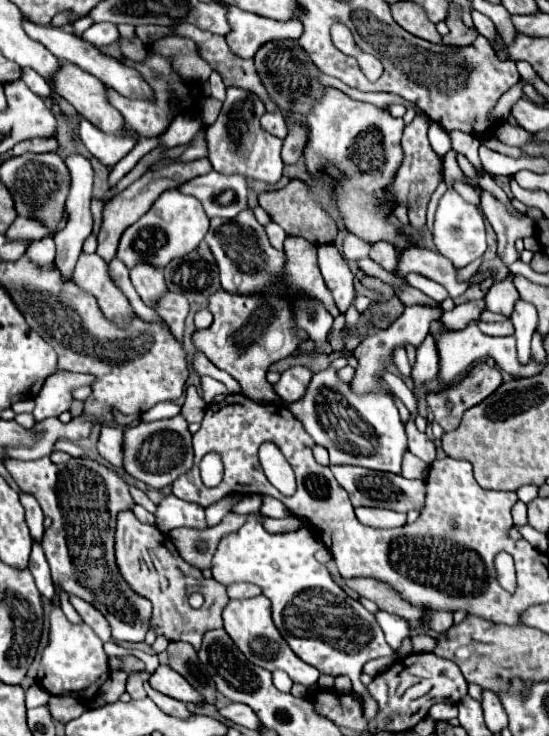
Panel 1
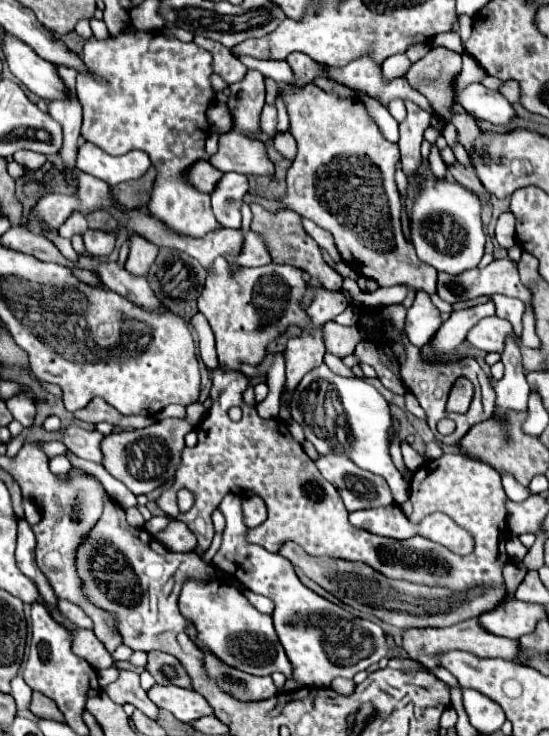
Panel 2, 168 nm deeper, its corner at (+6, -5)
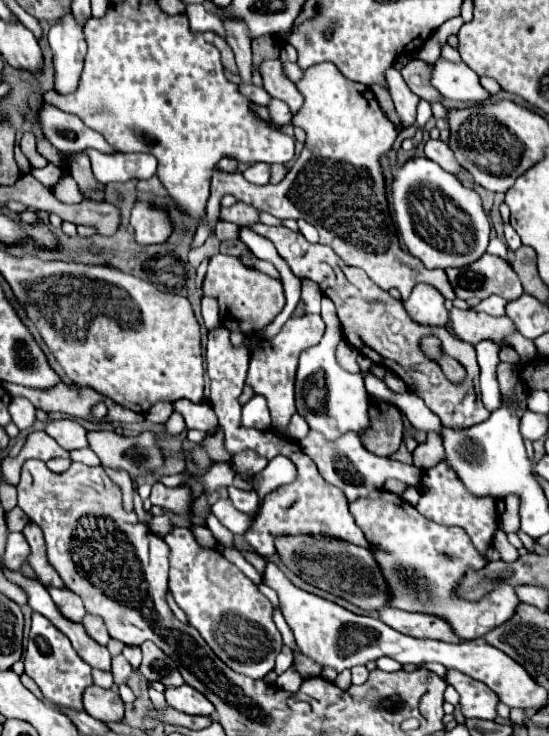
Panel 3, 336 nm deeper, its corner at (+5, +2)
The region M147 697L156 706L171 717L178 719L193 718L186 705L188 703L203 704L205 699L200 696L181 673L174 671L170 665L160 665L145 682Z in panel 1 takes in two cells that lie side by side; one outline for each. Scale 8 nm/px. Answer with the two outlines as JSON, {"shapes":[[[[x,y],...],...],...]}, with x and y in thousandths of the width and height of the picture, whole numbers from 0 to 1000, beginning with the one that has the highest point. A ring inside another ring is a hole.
{"shapes":[[[[291,904],[273,918],[270,927],[277,936],[304,947],[313,947],[335,955],[370,957],[373,950],[364,946],[350,931],[335,923],[330,914],[317,912],[310,904]]],[[[264,927],[264,936],[268,947],[277,950],[284,959],[288,959],[295,967],[302,969],[302,971],[311,971],[311,974],[332,978],[352,976],[350,969],[342,965],[342,961],[339,961],[341,955],[290,942],[290,939],[277,936],[268,927]]]]}

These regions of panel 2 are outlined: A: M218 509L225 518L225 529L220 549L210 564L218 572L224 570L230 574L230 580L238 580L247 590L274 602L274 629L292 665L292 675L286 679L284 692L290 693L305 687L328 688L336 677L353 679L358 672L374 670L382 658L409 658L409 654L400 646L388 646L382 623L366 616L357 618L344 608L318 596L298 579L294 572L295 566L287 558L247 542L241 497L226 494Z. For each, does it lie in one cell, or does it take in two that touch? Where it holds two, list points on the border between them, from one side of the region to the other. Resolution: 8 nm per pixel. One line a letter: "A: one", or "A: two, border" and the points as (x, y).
A: one

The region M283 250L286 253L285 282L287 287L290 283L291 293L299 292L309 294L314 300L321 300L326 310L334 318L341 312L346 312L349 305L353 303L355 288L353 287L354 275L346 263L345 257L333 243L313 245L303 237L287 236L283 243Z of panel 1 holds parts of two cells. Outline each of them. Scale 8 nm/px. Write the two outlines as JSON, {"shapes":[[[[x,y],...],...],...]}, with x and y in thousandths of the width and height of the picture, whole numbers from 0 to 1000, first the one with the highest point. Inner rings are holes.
{"shapes":[[[[523,321],[515,330],[521,344],[519,383],[528,385],[530,398],[563,399],[572,408],[585,408],[608,432],[621,425],[610,414],[601,393],[596,393],[577,355],[577,334],[552,322]]],[[[590,330],[577,334],[577,355],[581,365],[587,371],[588,380],[594,385],[596,393],[601,393],[619,424],[630,424],[636,414],[643,412],[647,402],[647,391],[643,390],[645,374],[630,357],[628,349],[612,337],[607,330]]]]}

